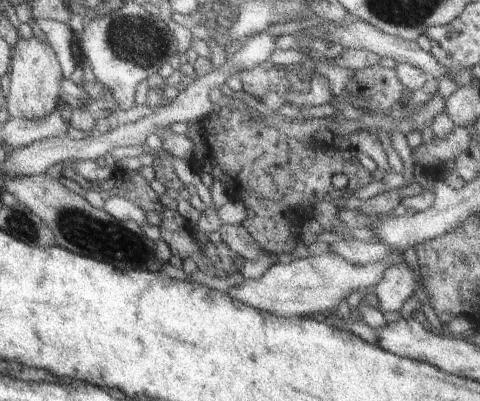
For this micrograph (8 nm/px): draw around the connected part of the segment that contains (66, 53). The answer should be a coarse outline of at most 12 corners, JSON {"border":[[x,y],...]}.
{"border":[[45,18],[36,23],[56,54],[63,78],[76,68],[71,26]]}

